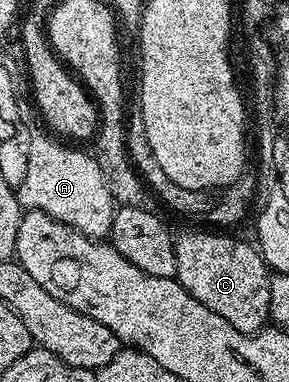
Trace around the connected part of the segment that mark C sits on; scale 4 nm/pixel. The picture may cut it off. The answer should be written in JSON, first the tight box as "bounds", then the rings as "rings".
{"bounds":[175,233,272,336],"rings":[[[185,233],[175,240],[175,278],[199,303],[225,319],[234,330],[254,336],[270,320],[272,274],[258,248],[227,235]]]}

